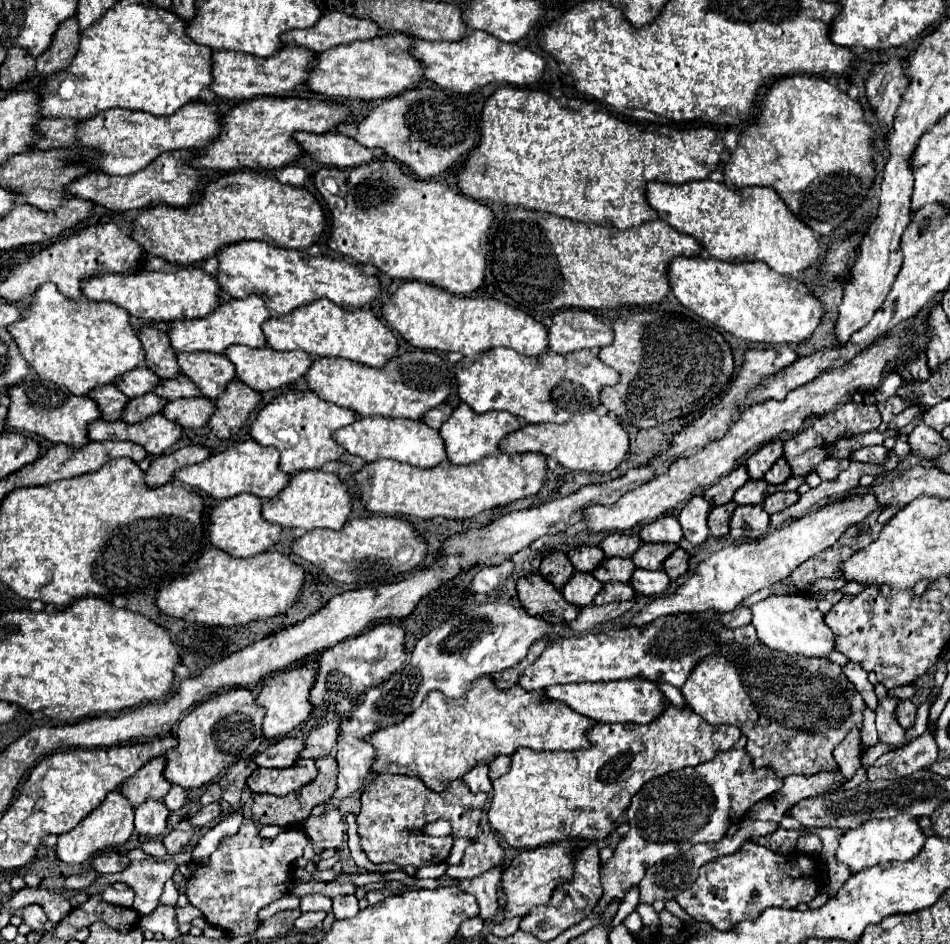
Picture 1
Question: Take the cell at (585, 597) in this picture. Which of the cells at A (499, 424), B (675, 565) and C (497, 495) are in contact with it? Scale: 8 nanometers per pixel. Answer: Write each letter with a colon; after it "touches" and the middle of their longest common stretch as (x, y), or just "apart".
A: apart
B: apart
C: apart

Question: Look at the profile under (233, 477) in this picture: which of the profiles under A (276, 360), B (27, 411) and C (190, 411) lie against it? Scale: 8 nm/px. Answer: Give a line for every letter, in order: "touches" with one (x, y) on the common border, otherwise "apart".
A: apart
B: apart
C: apart

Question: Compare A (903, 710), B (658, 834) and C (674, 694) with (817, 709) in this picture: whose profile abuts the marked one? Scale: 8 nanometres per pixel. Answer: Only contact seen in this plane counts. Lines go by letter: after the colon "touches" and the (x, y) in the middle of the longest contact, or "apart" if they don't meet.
A: apart
B: touches (762, 767)
C: touches (683, 697)

